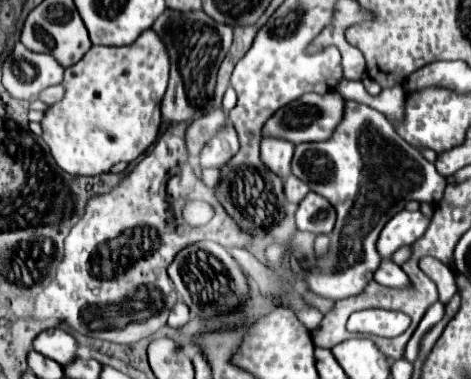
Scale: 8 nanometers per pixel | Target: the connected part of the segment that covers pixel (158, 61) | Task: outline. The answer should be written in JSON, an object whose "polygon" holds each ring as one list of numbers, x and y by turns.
{"polygon":[[148,29,132,45,126,47,100,47,94,45,76,65,64,73,66,95,56,105,48,107,42,119,42,139,48,143,56,163,70,175,100,175,120,161,134,161,158,137,160,127,160,101,168,85,168,53,160,37]]}

